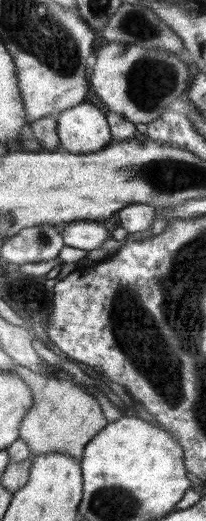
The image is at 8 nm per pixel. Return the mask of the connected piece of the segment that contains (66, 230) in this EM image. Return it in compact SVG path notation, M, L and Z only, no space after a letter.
M73 221L64 224L60 231L65 246L87 252L101 248L112 236L101 221Z

